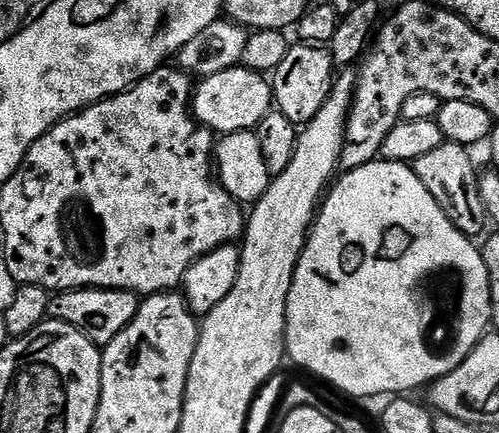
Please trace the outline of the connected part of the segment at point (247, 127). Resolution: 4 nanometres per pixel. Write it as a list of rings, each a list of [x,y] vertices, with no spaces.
[[[240,65],[225,69],[225,73],[200,78],[193,91],[191,109],[203,126],[220,136],[238,131],[255,131],[259,122],[273,109],[268,76]]]

